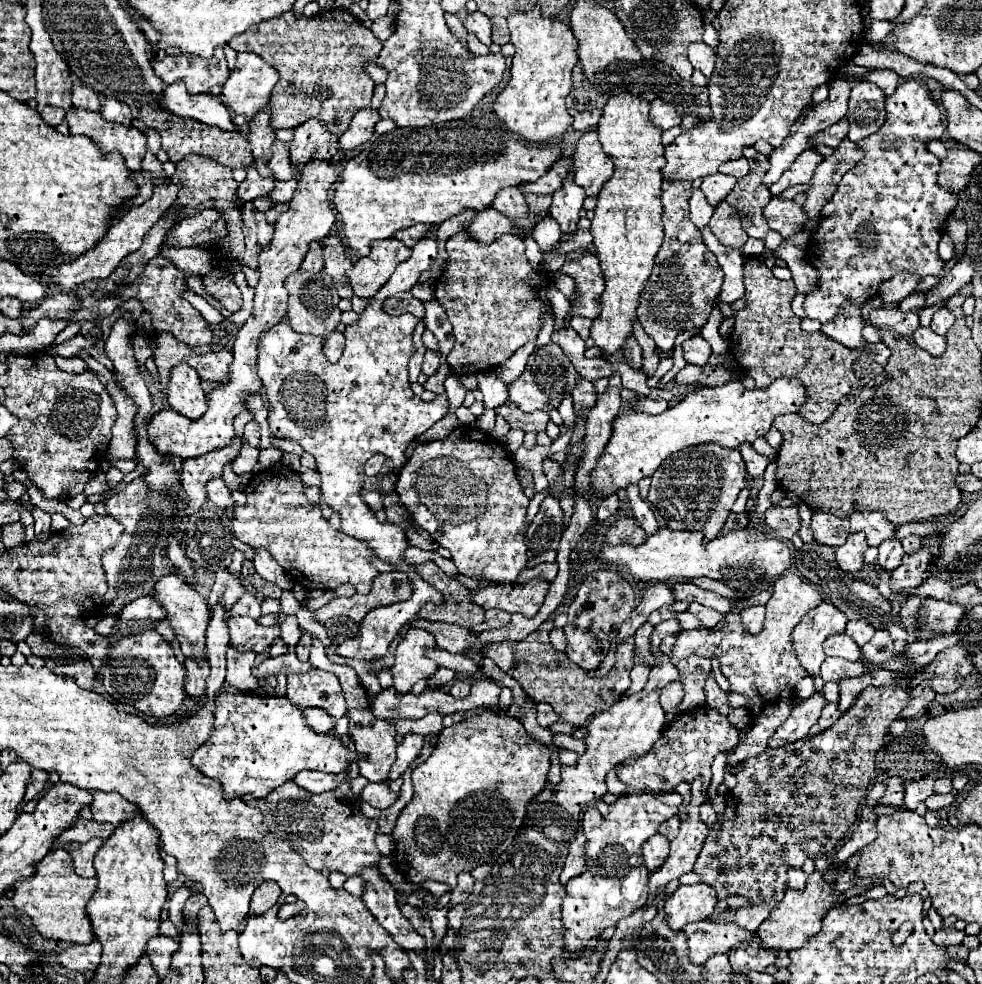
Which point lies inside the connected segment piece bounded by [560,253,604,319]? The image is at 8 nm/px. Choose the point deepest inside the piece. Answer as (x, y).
(586, 272)

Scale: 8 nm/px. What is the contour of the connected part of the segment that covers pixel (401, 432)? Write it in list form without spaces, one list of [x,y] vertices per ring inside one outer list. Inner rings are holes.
[[[432,227],[428,235],[412,247],[412,255],[400,263],[400,267],[396,267],[388,283],[384,283],[384,287],[370,299],[370,305],[360,319],[346,327],[344,353],[340,361],[330,363],[322,353],[322,339],[314,335],[298,335],[292,331],[288,319],[282,319],[278,325],[266,331],[258,345],[258,375],[270,403],[270,431],[280,439],[300,443],[306,453],[314,455],[318,473],[322,477],[322,499],[336,513],[340,513],[342,531],[350,537],[366,541],[378,559],[394,565],[396,571],[406,573],[412,585],[410,599],[366,613],[358,633],[336,647],[336,653],[342,657],[362,661],[382,659],[398,631],[416,621],[426,603],[444,603],[442,593],[426,583],[414,565],[402,559],[402,553],[408,547],[406,531],[392,523],[380,523],[374,517],[374,511],[360,497],[360,489],[364,485],[364,463],[374,453],[382,453],[400,469],[406,463],[406,445],[418,435],[426,433],[432,423],[446,415],[448,409],[446,394],[436,396],[434,401],[422,401],[410,389],[408,361],[416,351],[412,333],[418,319],[414,315],[394,317],[382,309],[388,297],[410,291],[420,273],[430,269],[436,255],[438,239],[436,227]]]

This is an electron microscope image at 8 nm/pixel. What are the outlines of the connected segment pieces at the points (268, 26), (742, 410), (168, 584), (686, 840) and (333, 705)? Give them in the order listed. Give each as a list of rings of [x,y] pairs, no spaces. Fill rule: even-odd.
[[[328,9],[328,11],[320,11],[314,17],[306,17],[306,15],[296,17],[294,11],[286,11],[284,15],[268,19],[236,35],[228,45],[232,45],[232,49],[238,53],[242,51],[258,53],[266,63],[272,63],[272,67],[278,69],[280,81],[276,83],[270,97],[270,127],[294,129],[298,123],[304,123],[308,119],[318,119],[326,125],[326,129],[332,135],[340,137],[348,129],[356,111],[370,107],[374,81],[364,71],[364,65],[376,61],[378,53],[382,51],[382,41],[376,39],[374,33],[368,27],[364,27],[346,9]]]
[[[776,379],[764,391],[748,391],[740,381],[728,381],[720,387],[700,387],[694,393],[686,395],[678,405],[658,415],[620,415],[614,421],[612,437],[592,471],[592,487],[596,489],[598,497],[612,495],[618,487],[638,483],[642,477],[652,475],[666,457],[692,445],[718,443],[720,447],[736,449],[740,443],[752,443],[756,437],[764,435],[770,429],[774,417],[796,413],[804,399],[804,387],[798,381],[790,379]]]
[[[170,573],[156,581],[152,599],[158,601],[162,605],[162,609],[166,611],[166,621],[174,629],[174,635],[180,643],[182,653],[188,655],[190,659],[194,659],[196,663],[202,663],[206,659],[206,629],[210,623],[210,609],[208,609],[204,597],[198,595],[196,589],[188,587],[184,583],[184,579],[176,577],[176,573]]]
[[[696,779],[692,783],[692,801],[686,811],[688,819],[680,823],[680,833],[670,841],[670,855],[666,857],[666,861],[656,871],[650,873],[652,893],[648,897],[648,903],[656,901],[658,889],[662,889],[670,879],[678,879],[682,873],[692,871],[696,855],[700,853],[702,843],[708,837],[708,827],[700,821],[698,815],[698,809],[704,801],[708,801],[708,797],[702,793],[700,779]]]
[[[310,669],[308,673],[290,673],[286,697],[298,707],[322,707],[334,719],[346,713],[344,695],[334,673],[322,669]]]

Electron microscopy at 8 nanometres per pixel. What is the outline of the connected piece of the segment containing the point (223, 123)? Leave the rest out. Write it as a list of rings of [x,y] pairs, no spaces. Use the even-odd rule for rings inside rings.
[[[182,81],[166,85],[160,97],[160,109],[170,111],[178,117],[190,117],[206,125],[216,125],[220,129],[232,131],[236,125],[230,119],[228,107],[220,101],[220,97],[212,95],[188,95]]]

